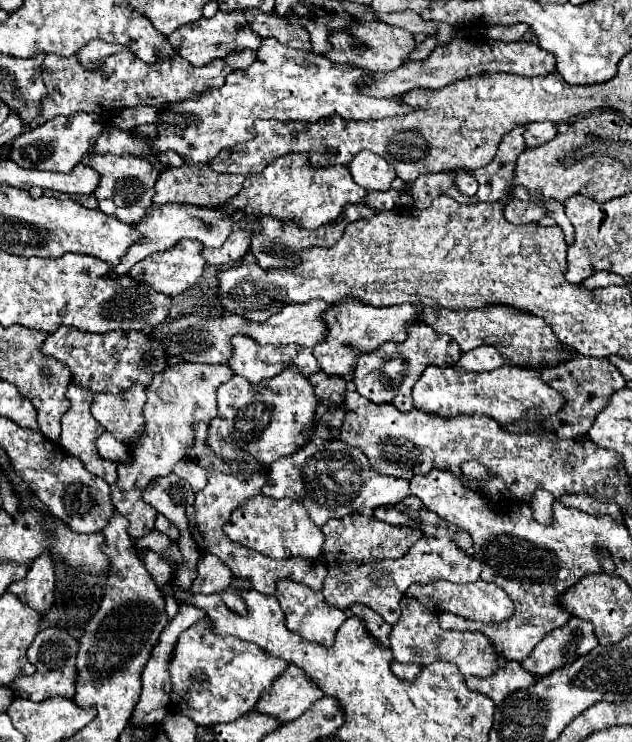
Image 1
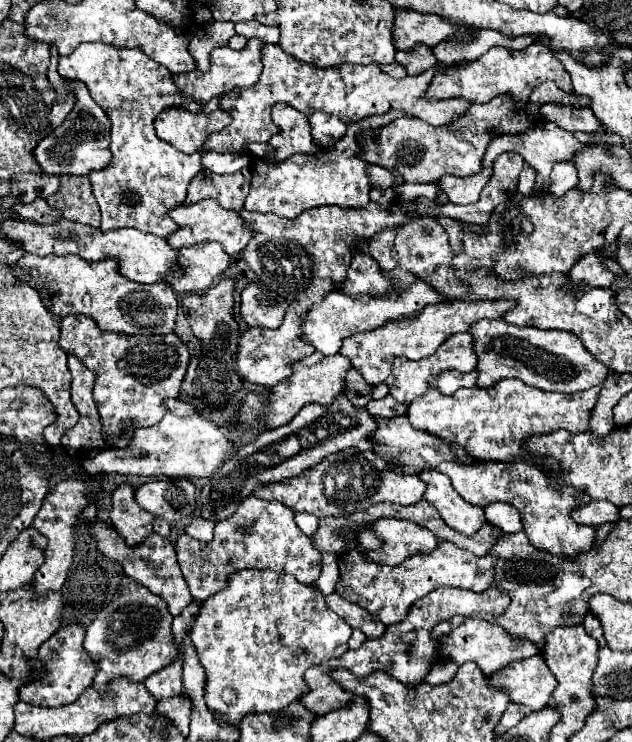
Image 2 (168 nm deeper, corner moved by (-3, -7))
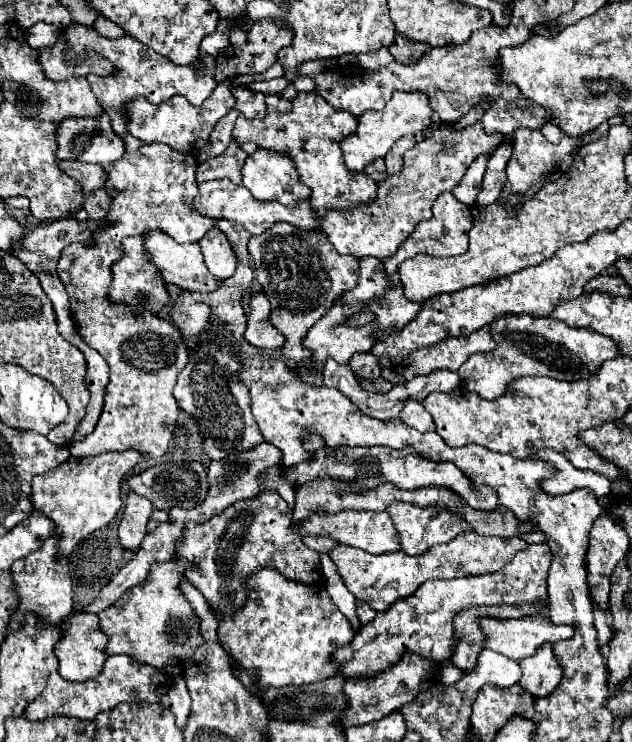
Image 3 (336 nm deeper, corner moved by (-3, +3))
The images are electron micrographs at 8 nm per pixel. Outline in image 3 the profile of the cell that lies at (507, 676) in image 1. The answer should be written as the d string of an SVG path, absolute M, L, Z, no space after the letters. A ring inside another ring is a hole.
M550 644L540 646L534 656L522 658L518 664L522 670L522 678L518 680L518 686L530 692L534 698L552 694L552 690L560 684L562 668L556 662L554 654L550 652Z

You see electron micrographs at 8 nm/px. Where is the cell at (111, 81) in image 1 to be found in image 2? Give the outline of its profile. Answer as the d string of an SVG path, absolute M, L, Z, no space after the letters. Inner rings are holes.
M250 38L246 48L242 50L232 50L228 46L224 48L216 48L212 54L210 54L210 68L208 72L200 72L200 70L192 70L192 72L182 72L182 74L174 74L174 82L176 86L188 96L188 98L194 98L194 100L200 100L200 102L208 102L212 100L214 96L224 96L228 94L232 88L236 86L252 86L256 84L256 80L260 80L260 74L262 74L262 48L264 48L264 40L256 40L256 38Z

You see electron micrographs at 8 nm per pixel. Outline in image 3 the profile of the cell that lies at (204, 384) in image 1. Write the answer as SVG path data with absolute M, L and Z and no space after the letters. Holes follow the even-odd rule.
M134 492L128 494L126 506L124 506L124 512L122 512L122 522L120 522L120 528L118 528L120 544L124 548L128 548L128 550L140 548L140 542L144 540L144 534L148 532L146 524L148 524L152 510L154 510L154 506L150 504L150 500L142 498Z

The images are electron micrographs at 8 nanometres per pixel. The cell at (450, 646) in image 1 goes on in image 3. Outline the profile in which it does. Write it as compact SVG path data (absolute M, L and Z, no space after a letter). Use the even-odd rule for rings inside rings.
M534 614L532 618L518 618L518 620L498 620L490 616L480 616L480 628L484 634L484 648L490 648L494 652L500 652L512 660L528 658L536 652L536 648L544 642L556 642L564 638L572 638L572 626L556 626L548 618L548 614Z

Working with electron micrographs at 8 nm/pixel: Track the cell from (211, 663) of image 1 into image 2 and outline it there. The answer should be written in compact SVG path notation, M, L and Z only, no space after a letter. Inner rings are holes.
M240 570L228 580L228 588L220 590L202 602L200 616L192 624L192 644L198 650L200 662L206 670L206 704L216 714L216 718L240 724L246 714L276 712L288 704L300 700L308 690L304 672L310 666L338 658L348 650L348 638L352 628L344 618L332 612L322 592L316 586L306 586L296 582L288 574L278 574L272 570Z

